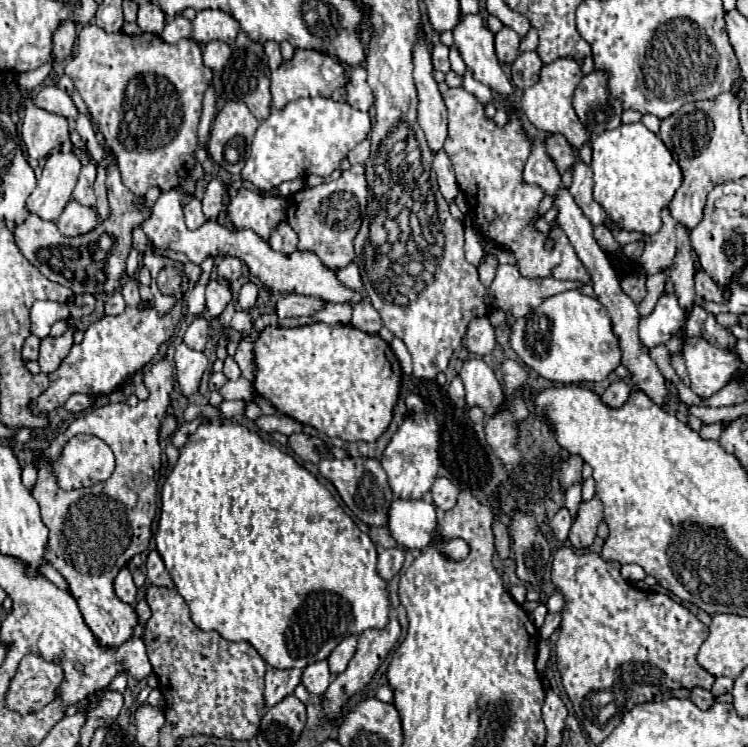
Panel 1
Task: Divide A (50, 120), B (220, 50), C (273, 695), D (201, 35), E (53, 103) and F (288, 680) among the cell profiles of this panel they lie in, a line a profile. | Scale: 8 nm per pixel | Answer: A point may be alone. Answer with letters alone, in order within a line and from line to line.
A
B
C F
D
E

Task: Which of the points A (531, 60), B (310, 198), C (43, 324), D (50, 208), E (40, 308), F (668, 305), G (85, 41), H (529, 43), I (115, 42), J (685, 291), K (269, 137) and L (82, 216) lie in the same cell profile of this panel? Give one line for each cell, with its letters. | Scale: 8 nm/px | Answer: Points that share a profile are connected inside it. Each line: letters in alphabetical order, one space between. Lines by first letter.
A
B
C E
D
F
G I
H
J
K
L

